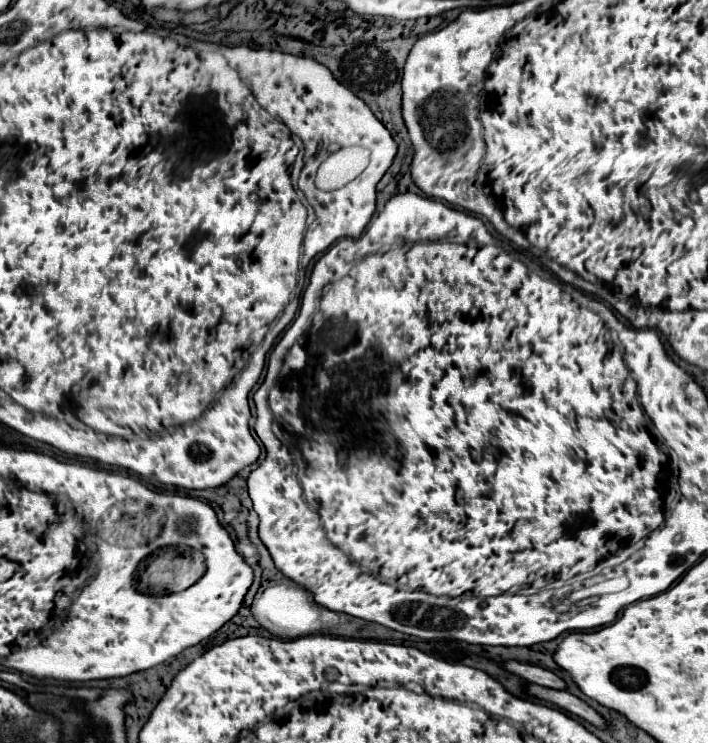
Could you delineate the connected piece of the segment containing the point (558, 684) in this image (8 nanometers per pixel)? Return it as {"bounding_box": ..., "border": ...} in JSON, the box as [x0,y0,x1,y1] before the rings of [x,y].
{"bounding_box":[503,661,567,691],"border":[[[509,661],[503,665],[507,671],[527,679],[529,683],[541,685],[541,687],[549,687],[549,689],[563,689],[567,691],[567,685],[561,677],[557,677],[553,671],[537,667],[537,665],[527,665],[527,663],[517,663],[517,661]]]}

